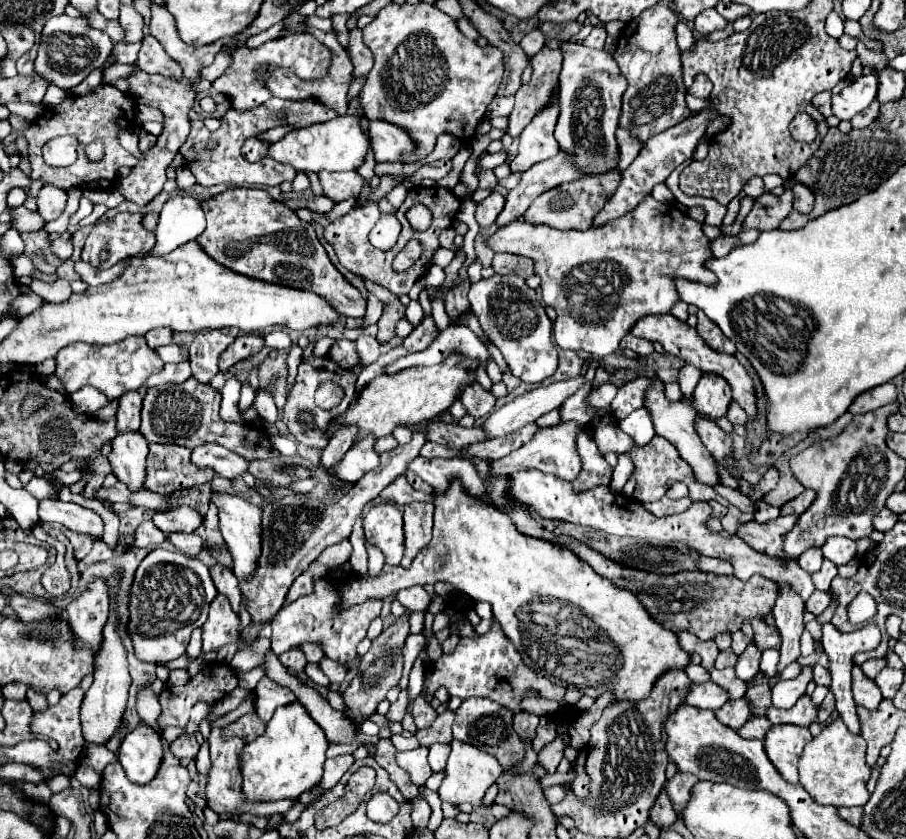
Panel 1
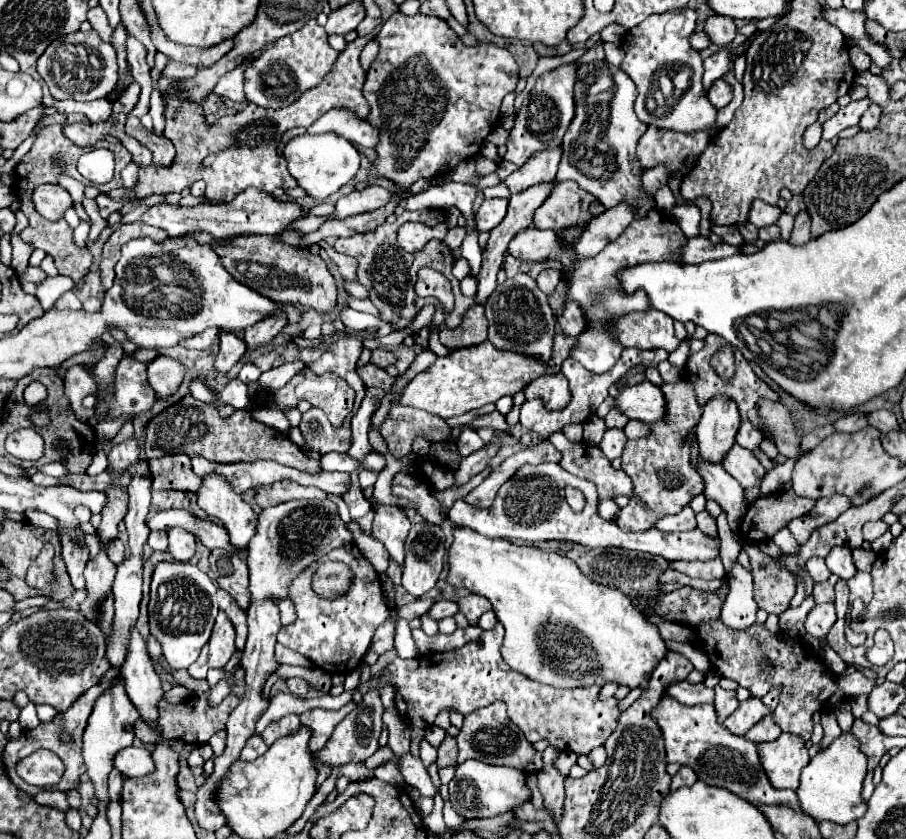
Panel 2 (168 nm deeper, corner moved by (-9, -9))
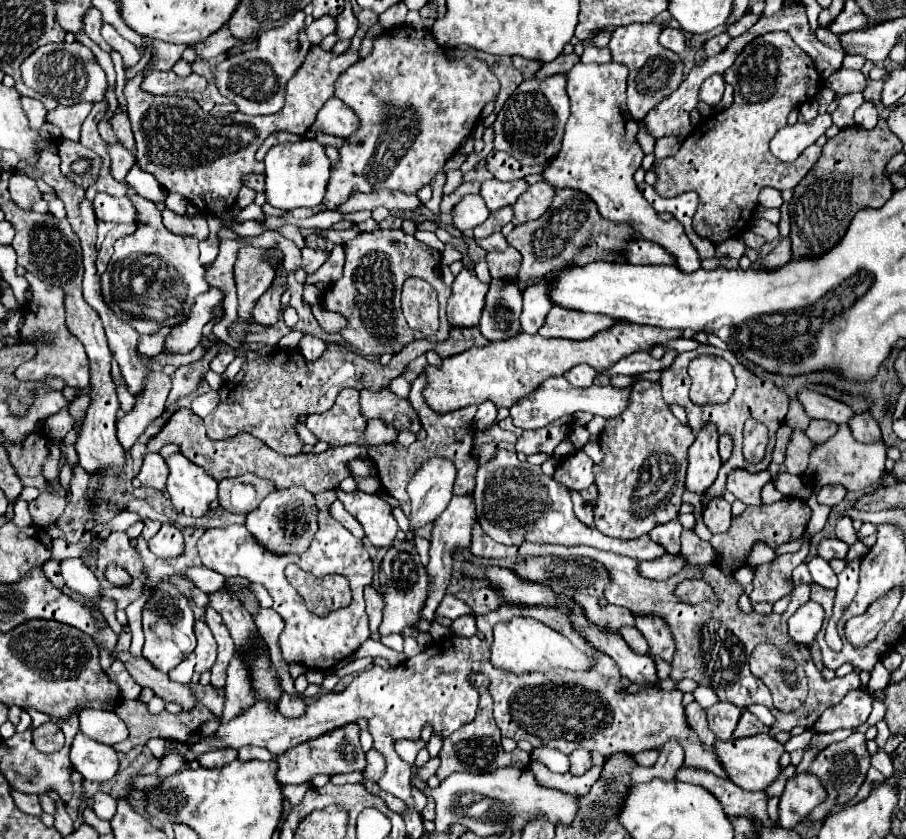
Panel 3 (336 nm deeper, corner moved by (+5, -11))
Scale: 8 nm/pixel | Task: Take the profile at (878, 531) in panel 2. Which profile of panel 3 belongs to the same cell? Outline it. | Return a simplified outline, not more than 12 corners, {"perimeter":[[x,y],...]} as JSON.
{"perimeter":[[840,518],[834,534],[838,540],[852,546],[856,530],[850,518]]}

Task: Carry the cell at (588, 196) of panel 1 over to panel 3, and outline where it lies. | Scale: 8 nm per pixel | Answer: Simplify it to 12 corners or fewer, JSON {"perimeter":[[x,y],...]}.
{"perimeter":[[532,184],[512,206],[512,224],[536,220],[546,212],[554,188]]}

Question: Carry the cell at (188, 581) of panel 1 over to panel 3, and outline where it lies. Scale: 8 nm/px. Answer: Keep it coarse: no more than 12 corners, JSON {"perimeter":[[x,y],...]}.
{"perimeter":[[166,580],[144,608],[142,656],[170,672],[196,648],[190,600]]}

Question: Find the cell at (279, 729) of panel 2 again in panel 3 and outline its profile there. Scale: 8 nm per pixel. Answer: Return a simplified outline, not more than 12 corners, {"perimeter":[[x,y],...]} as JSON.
{"perimeter":[[258,746],[238,750],[240,762],[272,760],[272,752]]}

